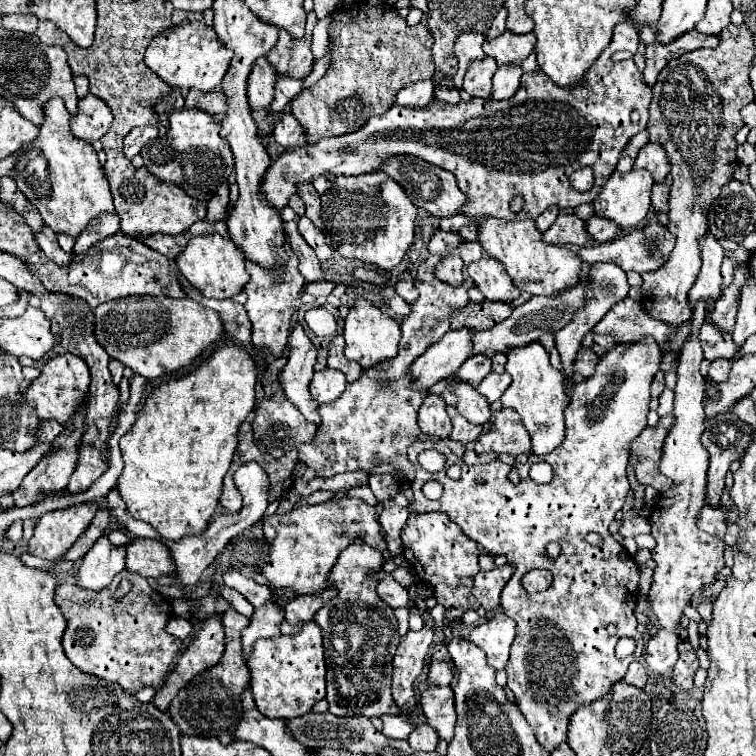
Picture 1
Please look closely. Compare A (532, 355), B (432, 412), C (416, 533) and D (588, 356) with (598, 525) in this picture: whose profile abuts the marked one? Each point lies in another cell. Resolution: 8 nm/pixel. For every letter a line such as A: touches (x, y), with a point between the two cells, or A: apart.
A: touches (564, 432)
B: touches (435, 438)
C: touches (453, 522)
D: touches (595, 368)

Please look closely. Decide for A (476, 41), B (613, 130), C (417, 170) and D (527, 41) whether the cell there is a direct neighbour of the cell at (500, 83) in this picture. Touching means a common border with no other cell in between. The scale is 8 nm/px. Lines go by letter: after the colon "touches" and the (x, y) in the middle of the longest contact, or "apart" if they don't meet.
A: apart
B: touches (515, 91)
C: apart
D: touches (509, 63)

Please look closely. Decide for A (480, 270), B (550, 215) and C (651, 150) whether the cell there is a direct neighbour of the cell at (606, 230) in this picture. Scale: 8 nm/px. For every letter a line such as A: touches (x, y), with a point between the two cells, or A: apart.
A: apart
B: apart
C: apart

